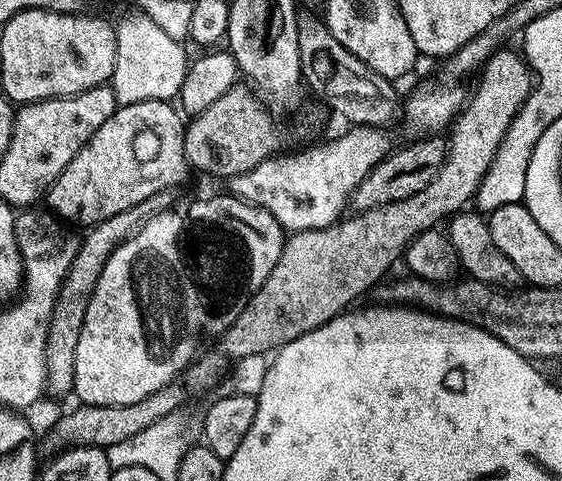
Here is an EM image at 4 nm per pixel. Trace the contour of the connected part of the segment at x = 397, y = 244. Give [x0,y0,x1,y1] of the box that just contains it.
[43,72,529,454]

